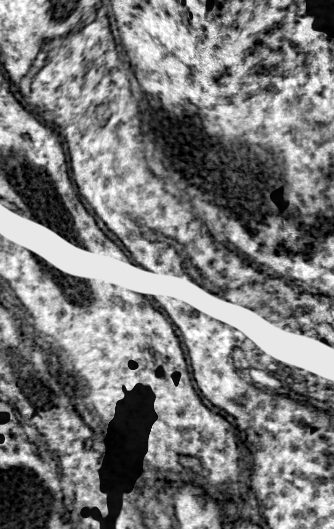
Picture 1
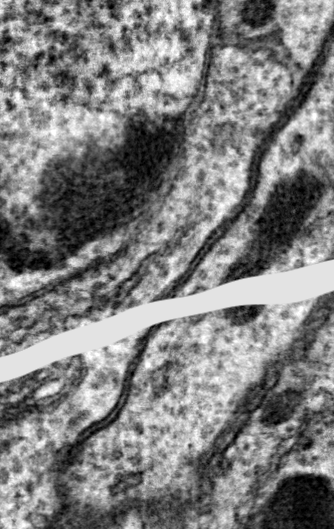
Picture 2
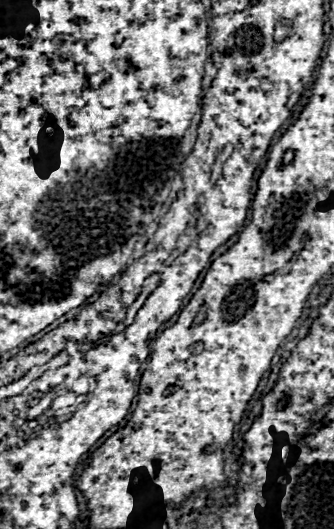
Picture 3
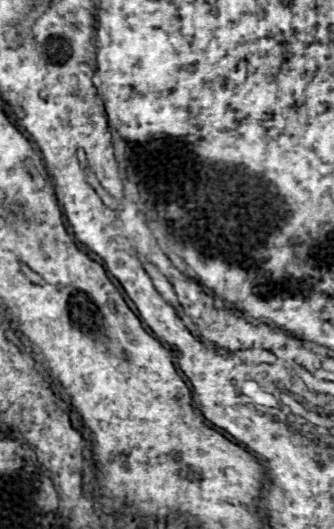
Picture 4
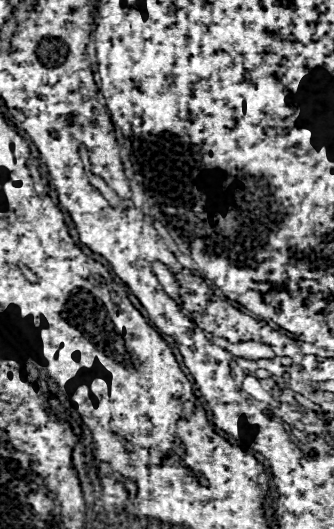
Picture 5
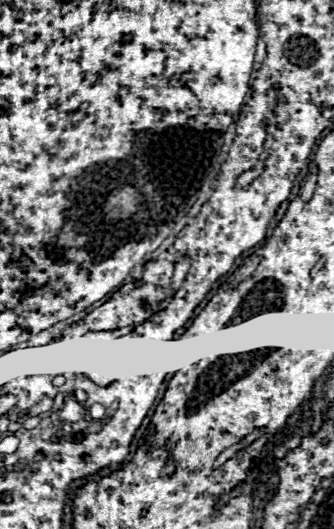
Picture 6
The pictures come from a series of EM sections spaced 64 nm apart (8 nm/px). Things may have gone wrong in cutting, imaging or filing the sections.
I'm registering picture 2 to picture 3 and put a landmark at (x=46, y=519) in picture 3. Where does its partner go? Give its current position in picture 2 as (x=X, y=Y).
(x=18, y=511)

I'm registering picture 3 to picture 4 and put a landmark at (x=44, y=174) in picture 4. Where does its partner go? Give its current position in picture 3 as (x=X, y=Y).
(x=269, y=169)

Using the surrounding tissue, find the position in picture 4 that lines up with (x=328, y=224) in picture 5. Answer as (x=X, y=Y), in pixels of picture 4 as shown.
(x=332, y=222)

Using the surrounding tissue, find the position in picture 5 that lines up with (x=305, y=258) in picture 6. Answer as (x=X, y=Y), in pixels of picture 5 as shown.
(x=40, y=267)

